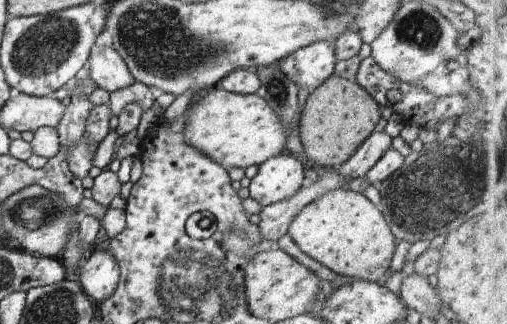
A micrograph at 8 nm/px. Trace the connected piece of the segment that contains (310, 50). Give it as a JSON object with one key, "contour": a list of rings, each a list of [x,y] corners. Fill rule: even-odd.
{"contour":[[[319,41],[302,47],[281,60],[281,70],[299,88],[321,86],[334,74],[335,42]]]}

